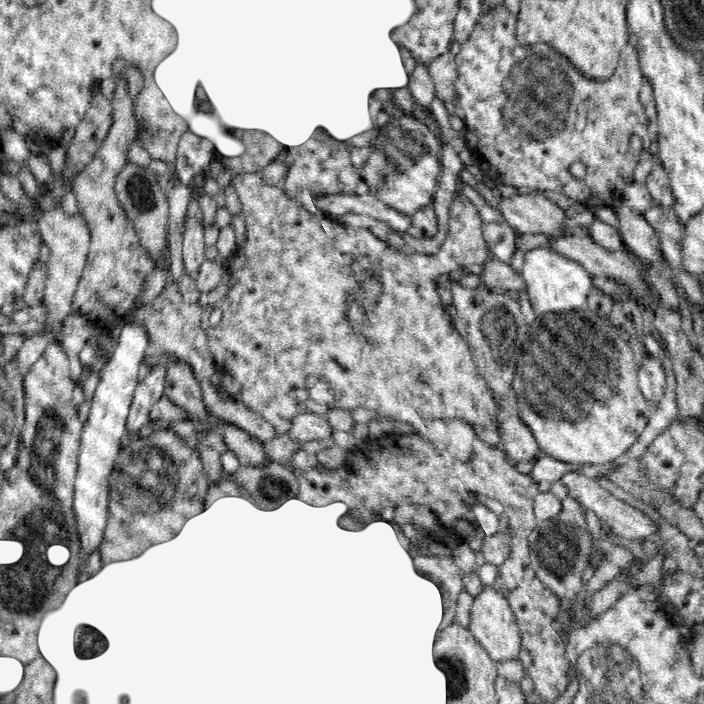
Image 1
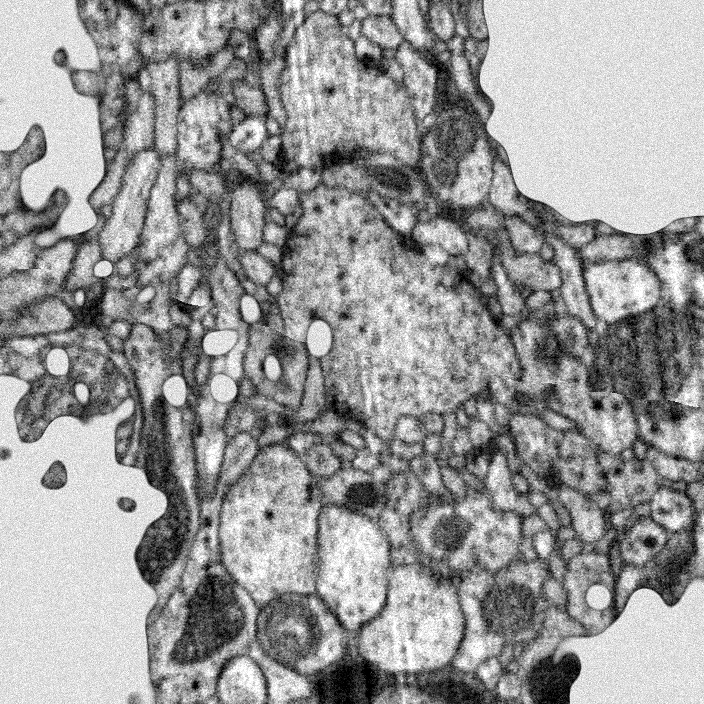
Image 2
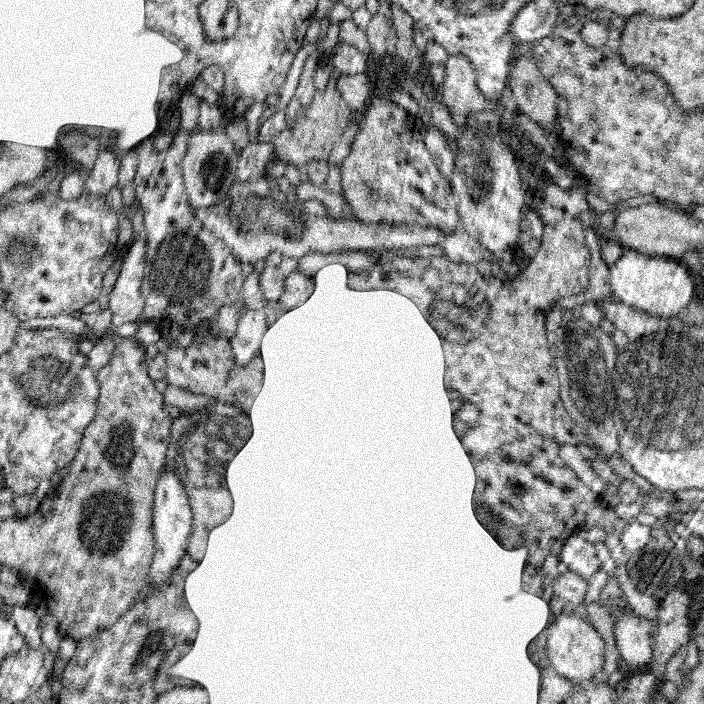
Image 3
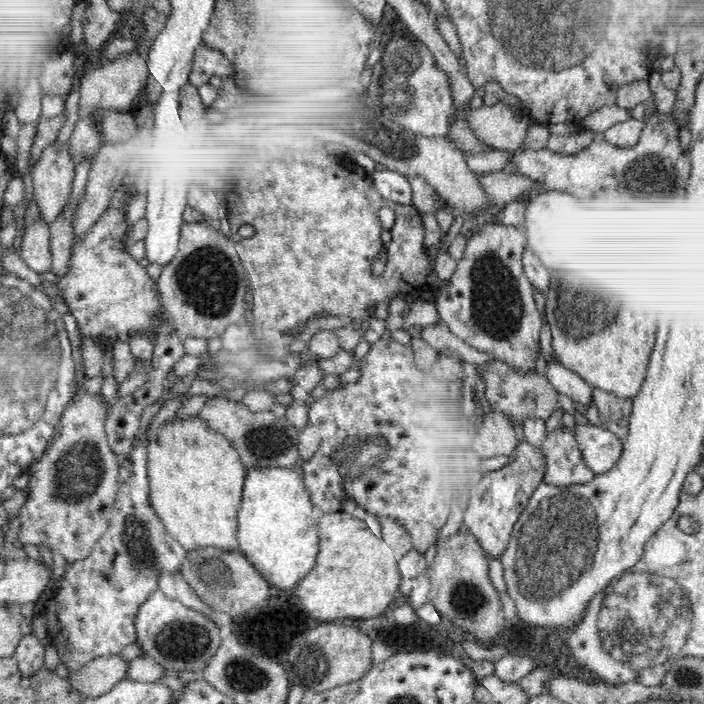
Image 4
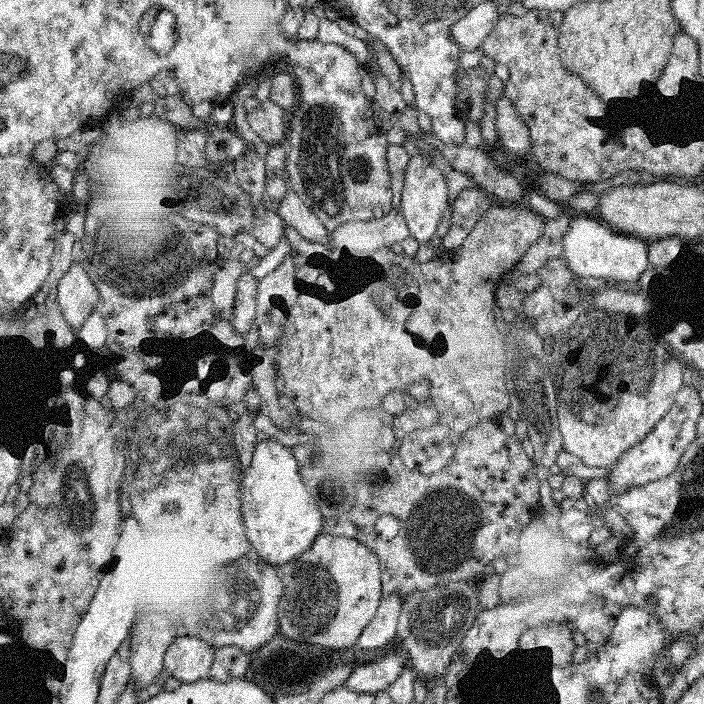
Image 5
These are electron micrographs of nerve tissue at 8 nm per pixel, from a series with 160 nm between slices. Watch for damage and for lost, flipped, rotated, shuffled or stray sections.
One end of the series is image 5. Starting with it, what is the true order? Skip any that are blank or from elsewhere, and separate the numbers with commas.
5, 3, 1, 2, 4

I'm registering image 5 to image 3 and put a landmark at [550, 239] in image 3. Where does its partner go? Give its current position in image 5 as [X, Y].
[485, 209]

